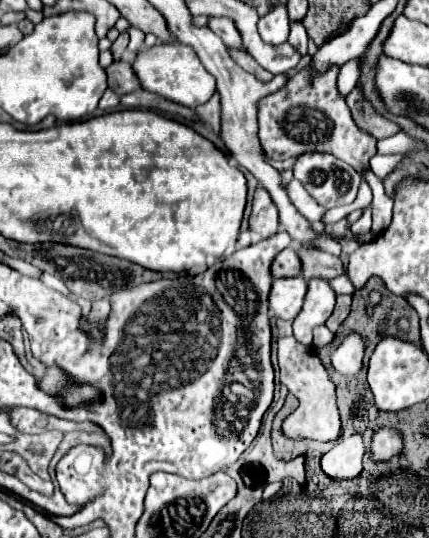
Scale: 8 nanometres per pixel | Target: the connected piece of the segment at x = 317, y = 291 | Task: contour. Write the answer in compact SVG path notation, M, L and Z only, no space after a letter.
M309 279L309 289L305 295L303 309L293 321L293 335L303 345L311 345L313 329L323 325L333 313L335 293L325 279Z

